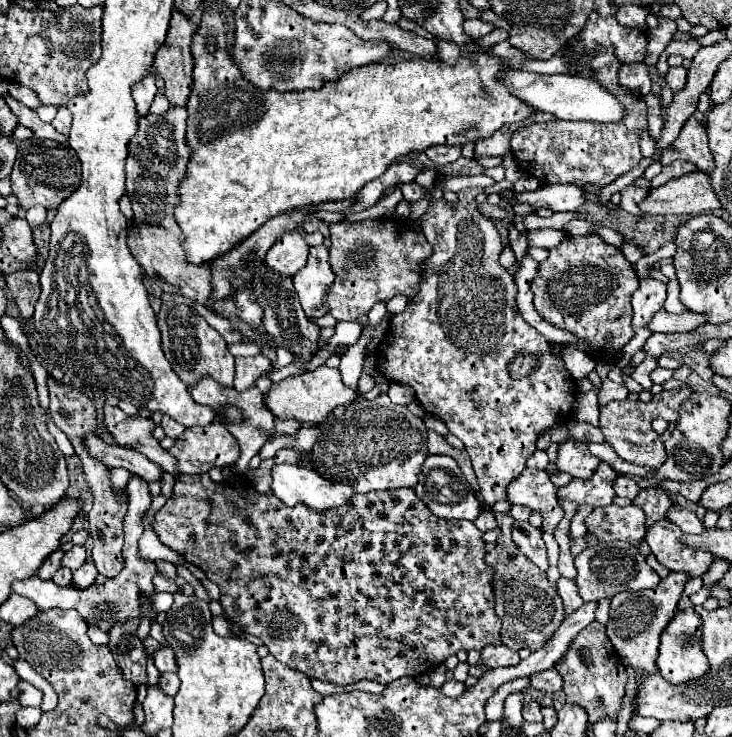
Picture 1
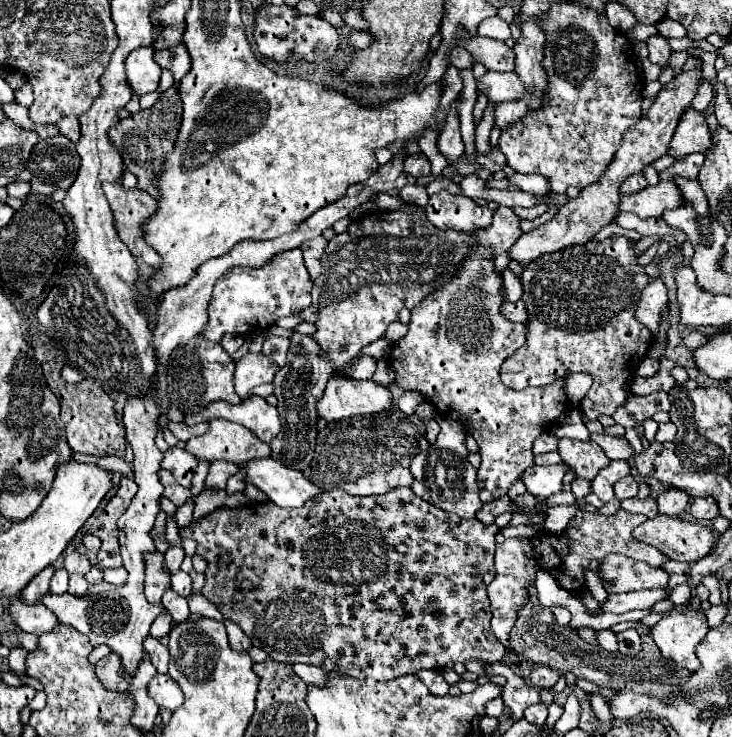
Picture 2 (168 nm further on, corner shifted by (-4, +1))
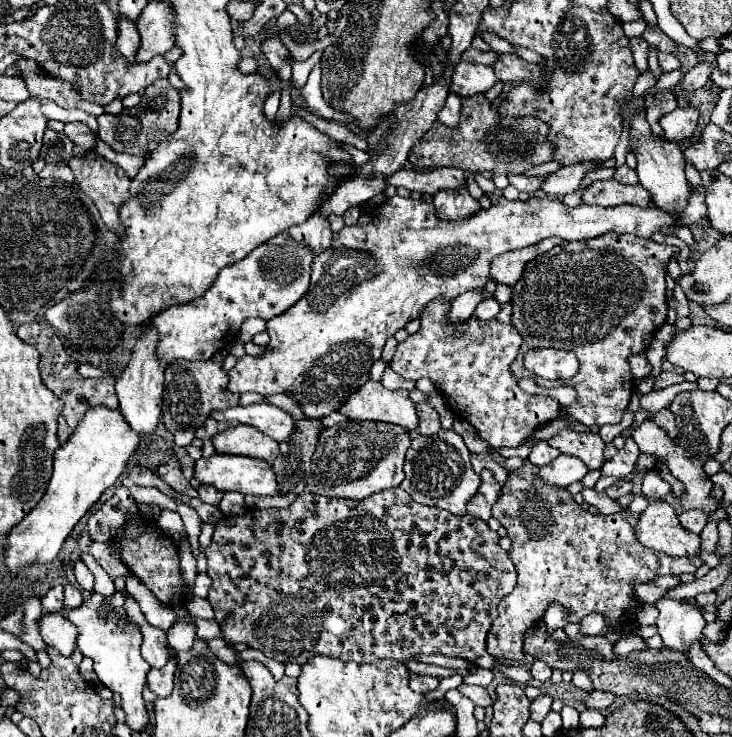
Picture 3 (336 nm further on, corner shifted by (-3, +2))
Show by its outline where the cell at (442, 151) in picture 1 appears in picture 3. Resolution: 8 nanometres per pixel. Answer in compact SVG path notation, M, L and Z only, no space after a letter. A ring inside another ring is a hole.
M449 94L445 100L445 106L441 108L441 116L439 120L451 128L455 128L459 124L459 114L461 114L461 98L457 94Z

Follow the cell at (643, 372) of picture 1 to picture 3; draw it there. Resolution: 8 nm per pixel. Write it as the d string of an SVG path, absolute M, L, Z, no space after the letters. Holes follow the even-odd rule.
M645 354L629 356L629 366L631 366L631 372L633 372L633 378L635 378L635 380L645 378L645 376L651 372L651 364L649 364L649 360L647 360Z

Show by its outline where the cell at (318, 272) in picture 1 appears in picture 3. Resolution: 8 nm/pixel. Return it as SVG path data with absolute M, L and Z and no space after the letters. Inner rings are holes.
M315 210L309 220L305 220L303 224L295 224L293 228L287 230L289 236L297 242L307 242L313 250L313 254L323 252L325 248L329 248L331 244L331 228L329 228L329 220L325 220L325 216L321 216L319 210Z

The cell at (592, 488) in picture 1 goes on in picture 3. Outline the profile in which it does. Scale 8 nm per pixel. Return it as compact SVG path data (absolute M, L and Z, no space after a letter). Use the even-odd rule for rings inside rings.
M627 438L625 446L617 452L617 456L603 464L601 472L603 472L603 476L615 476L615 478L627 476L635 468L637 458L639 458L639 448L633 442L633 438Z

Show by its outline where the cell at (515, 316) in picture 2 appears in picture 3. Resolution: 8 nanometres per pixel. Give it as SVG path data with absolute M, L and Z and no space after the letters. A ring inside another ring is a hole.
M493 298L491 300L483 300L483 302L477 304L477 308L473 312L473 318L491 320L491 318L495 318L499 314L499 310L501 310L501 304L497 300L493 300Z

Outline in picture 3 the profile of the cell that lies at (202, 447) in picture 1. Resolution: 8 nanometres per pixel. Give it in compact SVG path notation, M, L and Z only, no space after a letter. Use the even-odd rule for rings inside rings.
M245 424L219 432L213 438L213 444L215 444L217 452L259 458L269 464L273 464L273 460L279 456L279 444L273 438L269 438L263 432L259 432L257 428L245 426Z

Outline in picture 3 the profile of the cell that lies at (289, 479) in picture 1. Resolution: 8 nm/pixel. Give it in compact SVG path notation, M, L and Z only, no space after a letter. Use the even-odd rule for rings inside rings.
M213 454L211 458L199 458L193 466L193 476L201 484L209 484L217 488L219 492L241 492L241 494L253 494L253 496L277 496L277 482L275 472L271 464L257 458L247 456L229 456L229 454Z

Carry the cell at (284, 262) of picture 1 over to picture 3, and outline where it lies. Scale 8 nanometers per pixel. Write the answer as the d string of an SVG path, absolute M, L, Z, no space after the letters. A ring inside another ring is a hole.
M265 242L257 246L249 256L245 256L245 260L223 268L205 296L191 304L171 306L151 320L151 326L159 332L157 358L167 364L173 360L209 360L237 338L239 326L245 318L257 316L271 320L277 314L283 314L307 292L311 260L313 252L309 252L307 244Z

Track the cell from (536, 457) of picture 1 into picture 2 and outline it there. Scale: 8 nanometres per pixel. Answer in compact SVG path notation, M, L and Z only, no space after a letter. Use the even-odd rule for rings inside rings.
M558 451L542 453L542 455L536 455L536 457L534 457L534 463L536 463L536 465L558 465L558 463L562 463L562 457L560 457Z

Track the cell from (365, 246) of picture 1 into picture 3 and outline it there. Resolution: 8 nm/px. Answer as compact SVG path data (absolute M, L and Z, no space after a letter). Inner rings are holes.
M478 173L475 177L478 186L490 195L491 208L481 208L473 216L465 220L441 220L435 214L431 202L413 200L393 196L387 198L387 210L367 214L367 226L343 226L337 234L333 234L331 246L313 258L313 272L311 272L311 286L309 292L293 304L283 314L275 316L266 325L270 336L269 348L261 356L243 356L229 372L229 390L231 392L257 392L263 398L271 394L293 394L295 400L301 400L301 410L309 418L323 420L331 412L337 412L345 398L349 398L357 388L361 388L371 378L371 366L381 360L383 346L389 336L397 330L405 328L407 322L417 320L425 306L435 300L443 298L453 302L459 294L483 288L487 284L489 266L493 258L505 254L509 250L527 248L537 244L545 238L563 238L567 242L573 240L589 240L601 234L631 234L637 238L649 240L657 232L671 232L679 240L689 246L689 260L693 258L695 238L689 226L677 224L679 216L671 212L661 212L661 208L637 208L631 204L603 208L603 206L565 206L559 198L531 196L529 200L505 200L493 195L495 186L493 181Z

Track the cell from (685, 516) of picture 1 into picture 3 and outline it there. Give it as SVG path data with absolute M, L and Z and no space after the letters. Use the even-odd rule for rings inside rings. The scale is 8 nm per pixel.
M649 470L643 478L643 496L645 498L667 498L667 494L671 494L671 486L659 476L657 470Z

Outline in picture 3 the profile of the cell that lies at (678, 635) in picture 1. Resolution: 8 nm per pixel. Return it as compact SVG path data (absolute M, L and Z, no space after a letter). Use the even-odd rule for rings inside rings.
M661 598L657 604L657 632L667 648L687 652L687 648L703 638L705 618L691 600Z

